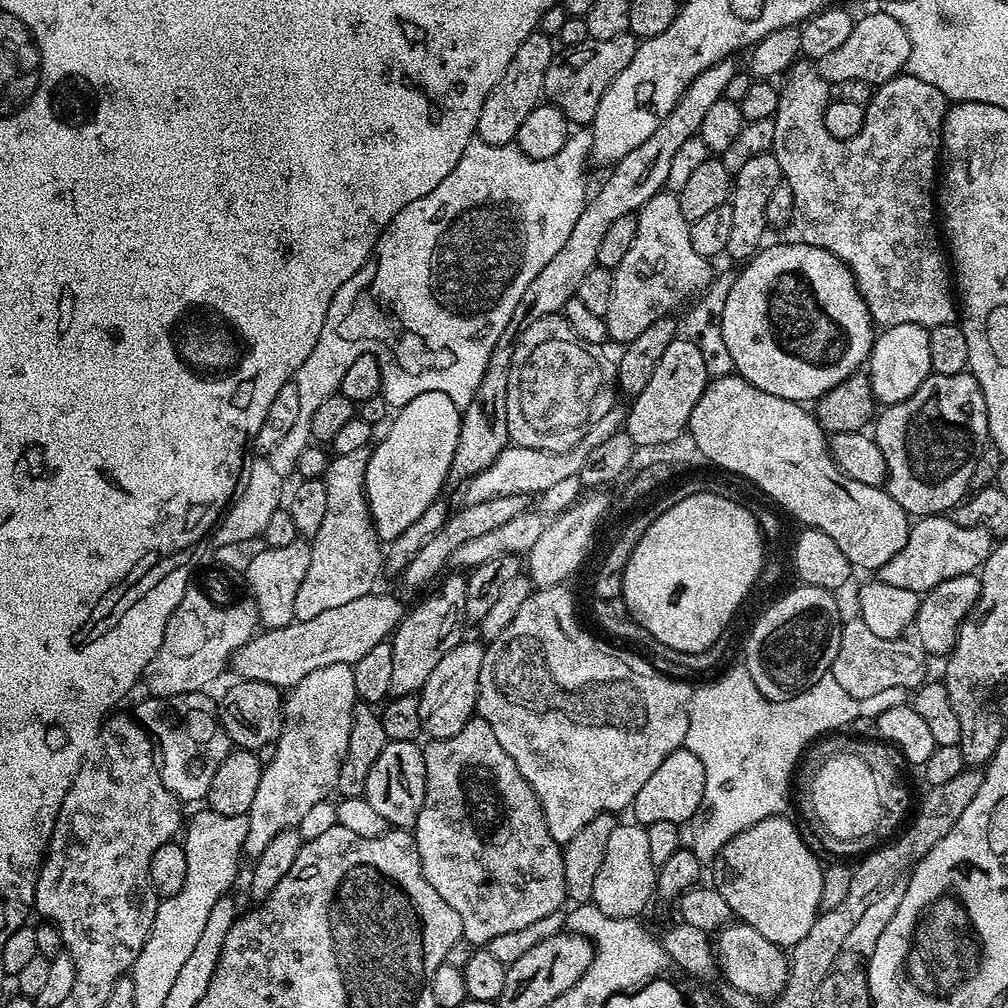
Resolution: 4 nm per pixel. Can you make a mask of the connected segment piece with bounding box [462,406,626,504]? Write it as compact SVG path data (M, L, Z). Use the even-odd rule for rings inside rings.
M614 406L610 410L606 410L606 414L602 414L602 418L593 420L585 428L582 438L578 442L574 442L574 446L570 446L570 450L565 452L517 448L515 446L504 448L502 454L498 454L498 458L494 458L494 462L490 466L486 466L486 470L468 477L463 485L463 488L465 487L463 503L486 502L486 498L505 496L506 494L518 494L519 496L539 494L550 490L550 486L556 485L565 478L579 476L582 470L582 462L586 462L586 457L605 438L610 438L610 434L623 429L625 415L625 409L620 408L620 406Z

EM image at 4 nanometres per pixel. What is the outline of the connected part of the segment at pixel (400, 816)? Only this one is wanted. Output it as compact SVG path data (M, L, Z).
M390 740L388 745L378 754L378 762L370 766L370 774L366 777L364 800L382 818L386 818L389 826L396 830L412 830L416 827L416 819L424 809L426 794L426 762L424 749L416 740Z

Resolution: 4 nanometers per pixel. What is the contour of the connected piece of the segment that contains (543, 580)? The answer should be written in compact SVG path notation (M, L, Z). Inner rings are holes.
M600 490L583 495L575 504L570 505L559 516L549 519L544 525L538 542L526 554L526 575L537 589L555 588L563 585L584 564L592 543L596 540L596 531L608 512L608 500Z

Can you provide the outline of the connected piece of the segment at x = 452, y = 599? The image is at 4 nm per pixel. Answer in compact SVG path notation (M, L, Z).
M463 575L443 577L444 585L433 596L428 596L416 609L409 611L390 637L394 650L394 671L390 678L391 695L410 696L419 693L426 678L434 674L434 666L454 650L465 639L467 579Z

